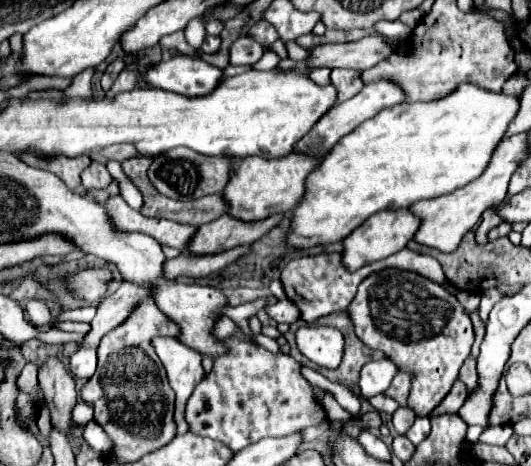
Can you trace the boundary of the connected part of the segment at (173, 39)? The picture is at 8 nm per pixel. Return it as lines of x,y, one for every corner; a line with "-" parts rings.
176,31
176,33
172,33
172,35
162,37
162,39
160,39
160,47
162,47
162,51
164,51
164,53
166,53
166,51
170,51
170,49
176,49
176,51
178,51
178,53
182,53
182,55
200,57
200,55
198,55
198,49
190,47
190,45
188,45
188,41
184,39
184,31

